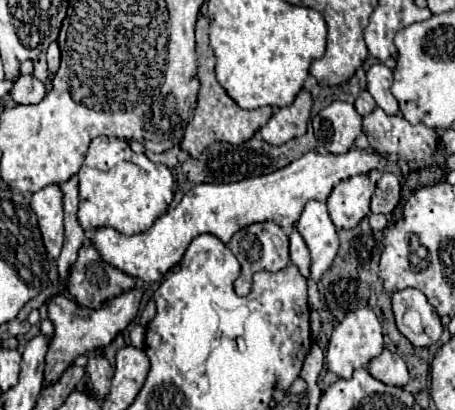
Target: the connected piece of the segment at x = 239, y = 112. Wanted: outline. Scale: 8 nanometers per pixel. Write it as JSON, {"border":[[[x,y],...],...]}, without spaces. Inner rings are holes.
{"border":[[[200,16],[196,24],[196,50],[198,50],[198,78],[200,78],[200,92],[198,92],[198,106],[194,112],[194,118],[186,126],[184,140],[180,144],[182,150],[186,150],[192,158],[198,158],[204,148],[208,148],[212,142],[230,142],[230,144],[240,144],[246,142],[248,138],[254,136],[256,130],[260,130],[272,116],[274,108],[256,108],[256,110],[244,110],[236,106],[236,102],[226,94],[226,90],[218,84],[214,76],[214,66],[216,58],[214,52],[208,44],[208,18]]]}

